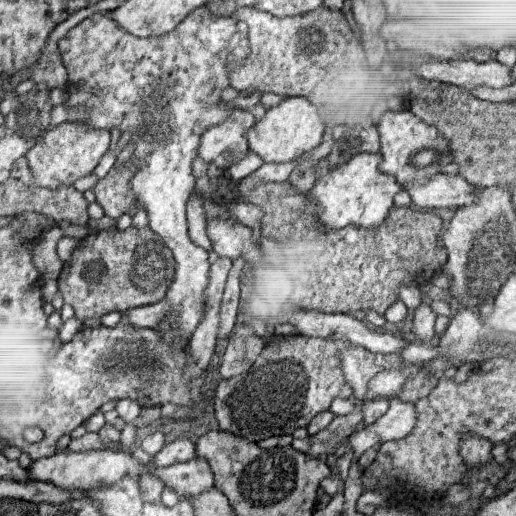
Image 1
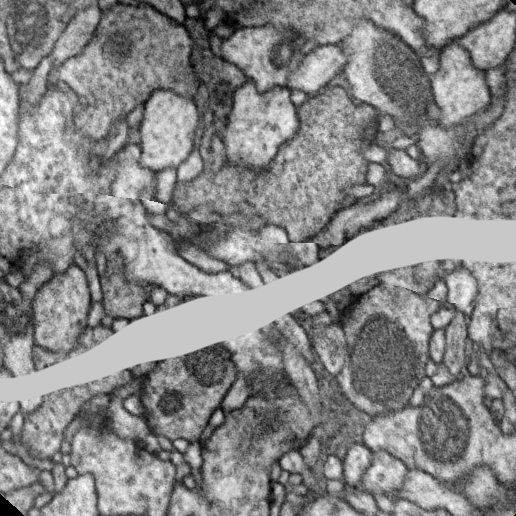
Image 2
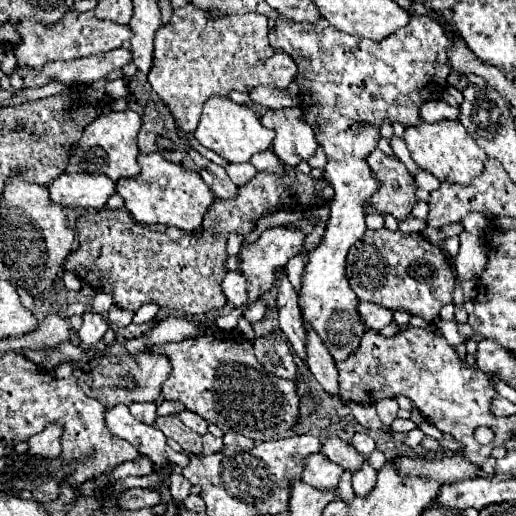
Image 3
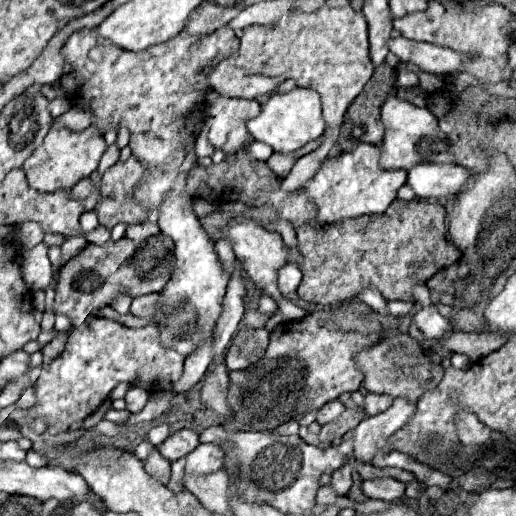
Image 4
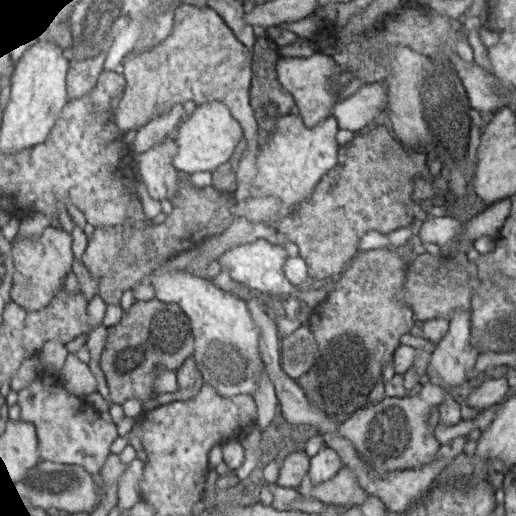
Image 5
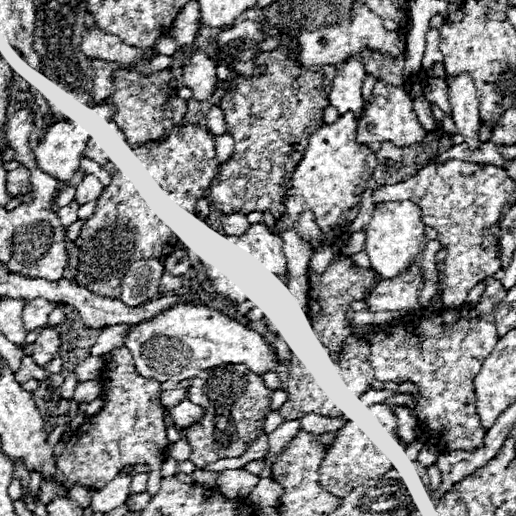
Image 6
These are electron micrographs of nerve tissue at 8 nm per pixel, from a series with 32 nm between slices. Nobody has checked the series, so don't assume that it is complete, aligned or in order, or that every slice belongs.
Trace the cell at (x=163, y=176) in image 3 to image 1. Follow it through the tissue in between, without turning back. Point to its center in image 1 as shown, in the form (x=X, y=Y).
(x=359, y=195)

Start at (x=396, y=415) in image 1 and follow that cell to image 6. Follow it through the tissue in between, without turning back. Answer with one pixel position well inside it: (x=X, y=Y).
(x=59, y=153)

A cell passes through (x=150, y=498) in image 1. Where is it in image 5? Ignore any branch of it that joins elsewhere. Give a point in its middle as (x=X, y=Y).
(x=283, y=497)

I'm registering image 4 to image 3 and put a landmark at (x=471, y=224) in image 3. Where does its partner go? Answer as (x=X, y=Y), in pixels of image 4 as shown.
(x=37, y=234)

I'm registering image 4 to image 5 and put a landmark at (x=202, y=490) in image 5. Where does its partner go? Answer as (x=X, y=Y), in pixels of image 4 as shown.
(x=91, y=411)

